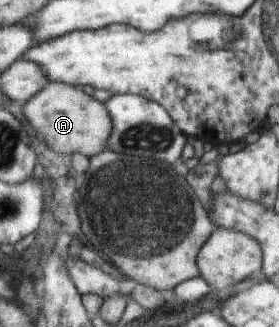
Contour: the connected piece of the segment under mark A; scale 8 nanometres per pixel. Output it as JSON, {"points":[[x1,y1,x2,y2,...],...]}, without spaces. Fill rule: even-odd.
{"points":[[49,82,24,105,24,115,29,120,39,137,43,135,47,145,57,153,67,155,83,154,89,158,100,154,106,149,107,140,112,132,112,119,103,102,83,92,79,86,65,82]]}

